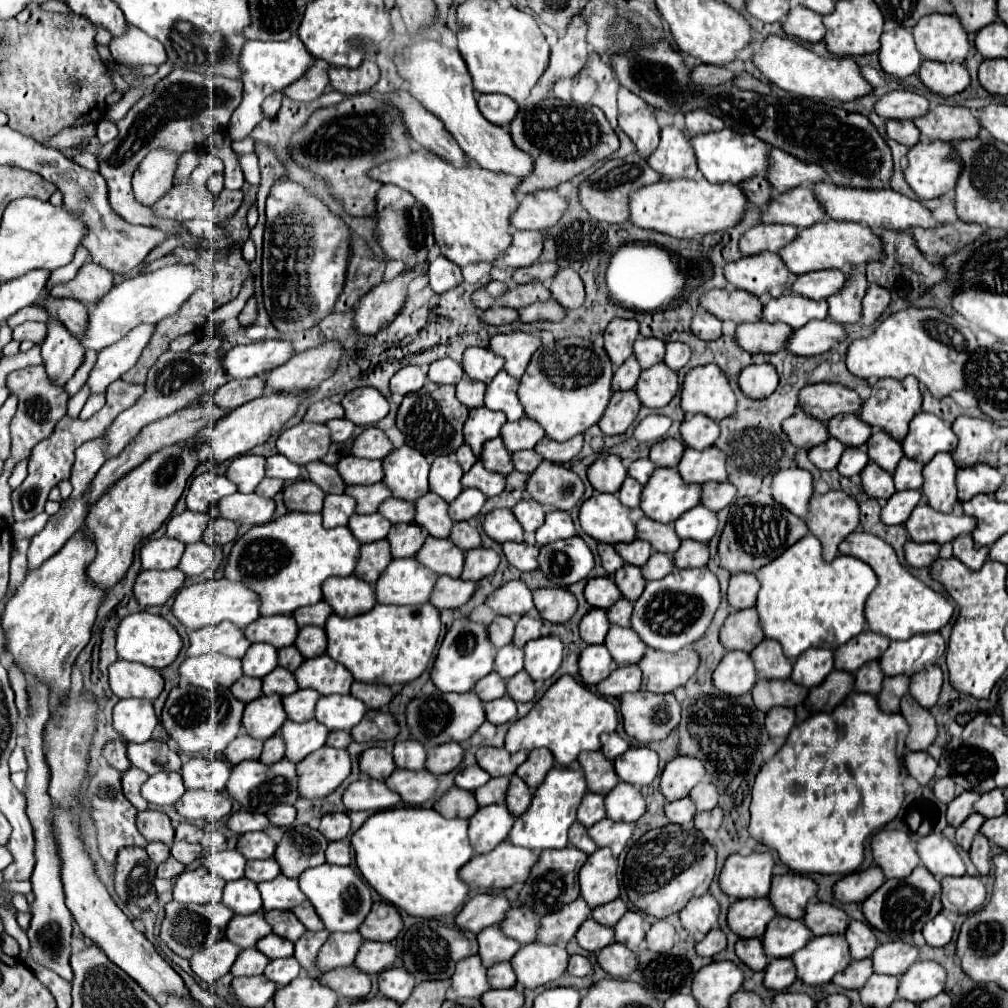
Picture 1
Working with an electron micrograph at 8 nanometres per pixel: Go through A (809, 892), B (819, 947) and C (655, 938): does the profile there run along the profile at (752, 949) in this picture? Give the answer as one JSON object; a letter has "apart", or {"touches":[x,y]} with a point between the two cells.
{"A":"apart","B":"apart","C":"apart"}

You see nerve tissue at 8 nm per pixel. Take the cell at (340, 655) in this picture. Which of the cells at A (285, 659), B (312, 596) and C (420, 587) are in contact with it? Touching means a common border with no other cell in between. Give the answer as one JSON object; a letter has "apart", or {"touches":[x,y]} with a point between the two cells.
{"A":"apart","B":"apart","C":{"touches":[403,604]}}

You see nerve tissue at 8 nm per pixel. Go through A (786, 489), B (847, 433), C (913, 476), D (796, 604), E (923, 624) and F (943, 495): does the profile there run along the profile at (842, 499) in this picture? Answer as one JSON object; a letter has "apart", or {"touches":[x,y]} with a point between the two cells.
{"A":{"touches":[809,504]},"B":"apart","C":"apart","D":{"touches":[821,548]},"E":{"touches":[844,539]},"F":"apart"}

